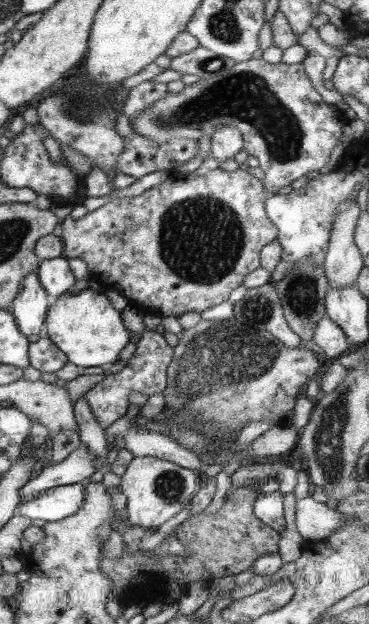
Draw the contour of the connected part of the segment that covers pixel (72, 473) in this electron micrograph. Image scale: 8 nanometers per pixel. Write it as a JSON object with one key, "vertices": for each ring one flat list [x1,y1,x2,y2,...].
{"vertices":[[86,445,74,449,63,461,52,462,37,473,20,489,20,501,30,500,53,487,84,483,95,471,98,456,92,454]]}

